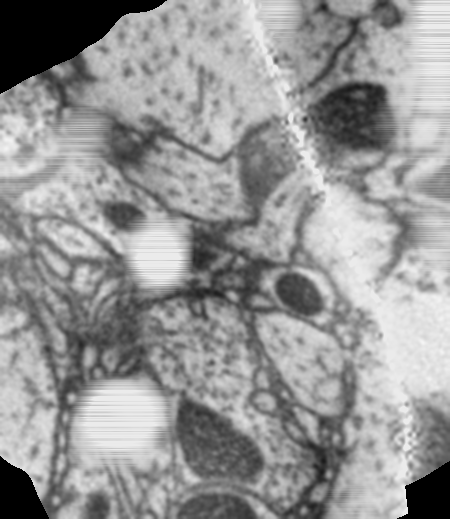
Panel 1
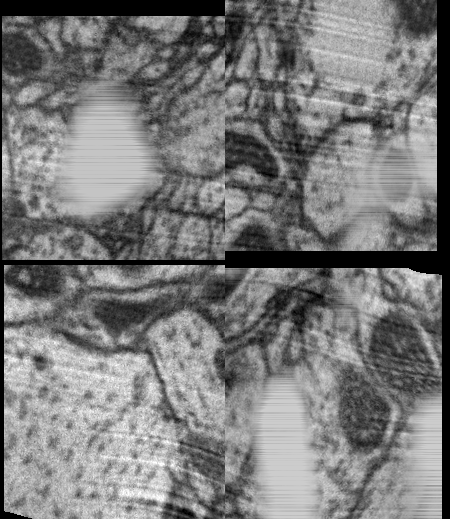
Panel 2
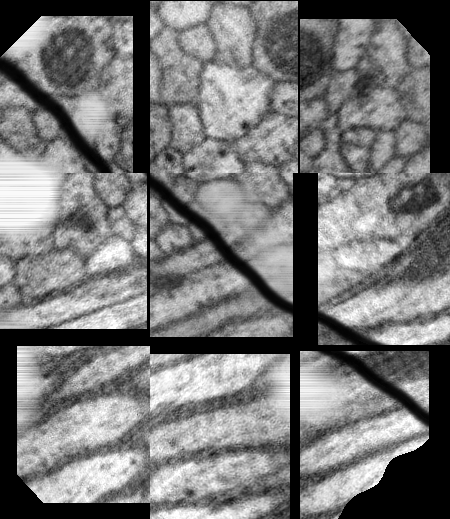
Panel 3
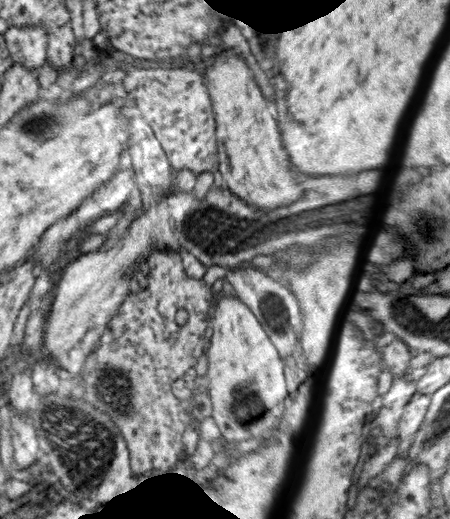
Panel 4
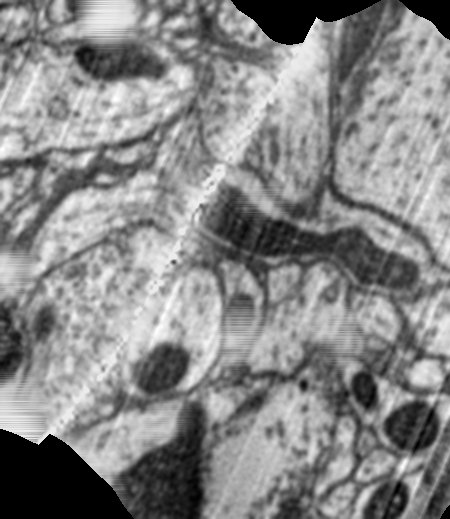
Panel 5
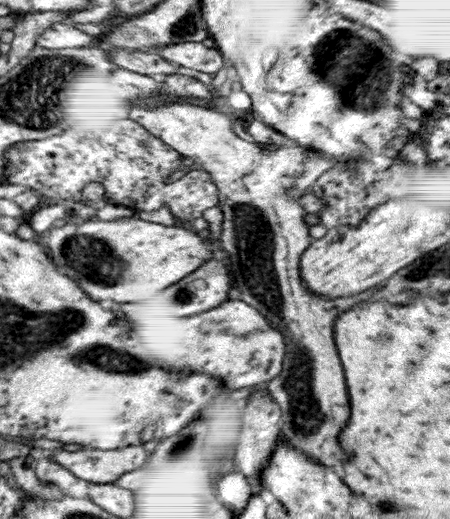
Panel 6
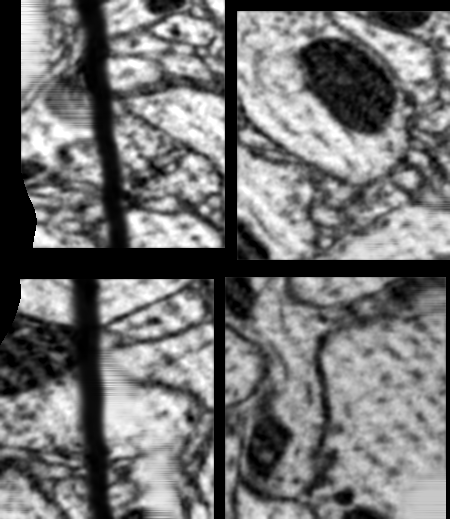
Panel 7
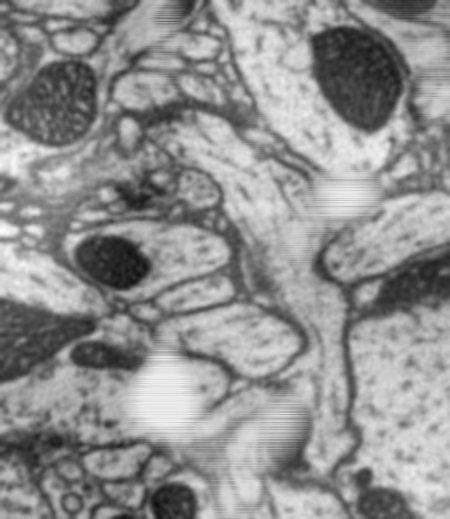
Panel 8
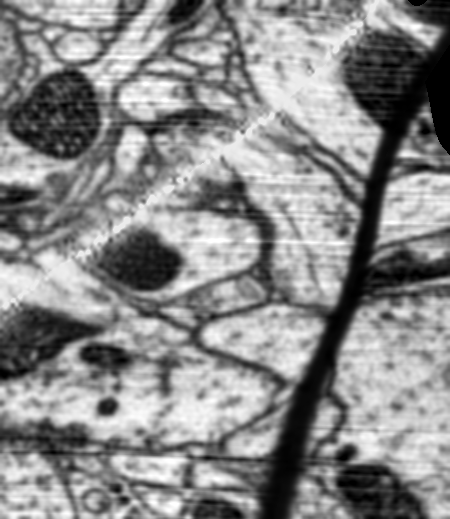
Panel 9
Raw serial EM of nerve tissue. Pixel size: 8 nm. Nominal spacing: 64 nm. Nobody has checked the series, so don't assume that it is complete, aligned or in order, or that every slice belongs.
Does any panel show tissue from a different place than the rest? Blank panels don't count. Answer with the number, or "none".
3

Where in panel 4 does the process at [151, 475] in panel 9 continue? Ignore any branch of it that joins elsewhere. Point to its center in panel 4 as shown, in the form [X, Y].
[401, 392]

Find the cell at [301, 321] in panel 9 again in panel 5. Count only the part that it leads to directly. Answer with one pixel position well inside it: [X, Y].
[307, 308]

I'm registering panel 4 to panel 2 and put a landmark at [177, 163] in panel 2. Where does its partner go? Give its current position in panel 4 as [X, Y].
[68, 127]

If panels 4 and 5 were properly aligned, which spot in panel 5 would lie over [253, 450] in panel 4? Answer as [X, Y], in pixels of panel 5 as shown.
[140, 410]

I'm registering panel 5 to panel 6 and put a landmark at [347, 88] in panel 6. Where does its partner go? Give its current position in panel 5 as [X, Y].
[139, 73]

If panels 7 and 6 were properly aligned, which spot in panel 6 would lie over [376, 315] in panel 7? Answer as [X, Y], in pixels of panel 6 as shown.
[380, 306]

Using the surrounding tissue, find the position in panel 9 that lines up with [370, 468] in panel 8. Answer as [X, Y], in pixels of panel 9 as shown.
[352, 447]

